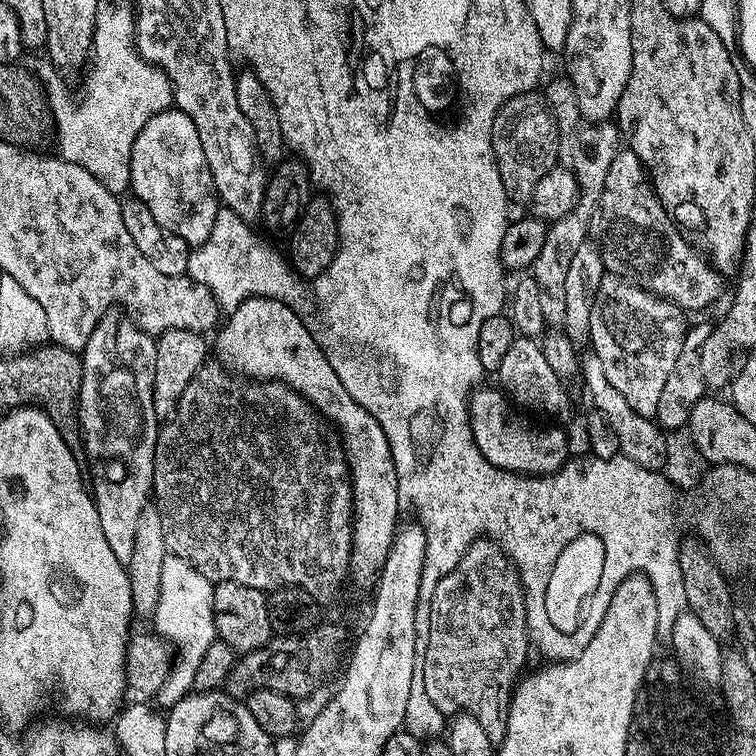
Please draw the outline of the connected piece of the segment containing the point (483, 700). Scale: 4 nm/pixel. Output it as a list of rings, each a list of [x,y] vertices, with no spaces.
[[[481,538],[474,541],[466,554],[462,554],[462,558],[445,571],[438,586],[434,586],[434,594],[427,604],[428,641],[425,644],[423,641],[422,644],[422,663],[418,668],[418,678],[426,686],[426,694],[430,694],[430,702],[434,702],[440,712],[465,712],[478,718],[492,745],[498,746],[504,740],[512,690],[525,671],[528,648],[530,652],[520,573],[496,541]]]

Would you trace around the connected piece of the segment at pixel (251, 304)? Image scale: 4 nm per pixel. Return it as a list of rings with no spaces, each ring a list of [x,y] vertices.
[[[245,301],[231,309],[229,316],[232,317],[219,325],[215,333],[214,356],[228,371],[250,380],[279,380],[317,408],[320,405],[320,388],[332,388],[338,381],[334,366],[330,366],[313,329],[311,332],[304,325],[303,318],[296,311],[293,305],[282,301]]]

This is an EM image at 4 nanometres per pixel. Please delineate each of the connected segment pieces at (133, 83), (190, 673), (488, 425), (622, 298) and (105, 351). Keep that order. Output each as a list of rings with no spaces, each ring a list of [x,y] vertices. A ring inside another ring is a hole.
[[[112,8],[109,12],[101,11],[96,20],[96,32],[93,34],[92,47],[94,55],[91,57],[92,69],[84,80],[84,89],[80,96],[72,96],[70,89],[64,85],[63,75],[54,74],[46,84],[46,107],[50,113],[50,124],[56,127],[56,148],[60,159],[82,166],[90,170],[106,186],[106,190],[117,194],[129,191],[132,179],[130,178],[130,154],[134,146],[136,133],[146,126],[154,114],[169,111],[172,99],[172,84],[167,74],[161,72],[155,64],[147,64],[134,43],[134,20],[131,15],[124,16],[120,8]]]
[[[168,554],[162,562],[161,593],[158,597],[155,635],[170,645],[174,653],[171,668],[162,684],[161,693],[188,694],[194,689],[194,674],[202,661],[202,656],[218,640],[212,613],[213,581],[207,580],[194,566],[182,558]]]
[[[477,387],[468,397],[468,425],[486,462],[503,472],[518,472],[521,476],[548,476],[557,472],[570,458],[567,434],[560,428],[535,428],[519,416],[521,413],[503,391],[484,387]]]
[[[605,274],[590,306],[588,340],[606,379],[638,414],[652,418],[658,410],[666,378],[678,362],[686,331],[685,309],[626,280]]]
[[[110,310],[96,323],[82,353],[82,386],[80,387],[80,437],[88,455],[87,475],[90,477],[92,500],[102,522],[102,534],[114,552],[114,558],[125,562],[133,551],[134,532],[139,518],[149,507],[152,492],[152,471],[158,417],[152,401],[156,336],[144,332],[123,311]]]

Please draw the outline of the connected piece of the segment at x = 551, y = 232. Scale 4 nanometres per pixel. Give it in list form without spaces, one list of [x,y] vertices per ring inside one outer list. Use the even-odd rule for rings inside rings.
[[[560,74],[546,84],[543,85],[545,88],[542,88],[542,95],[556,123],[558,164],[574,174],[580,191],[574,210],[548,224],[546,242],[530,269],[530,278],[538,286],[538,299],[545,325],[560,326],[566,318],[566,273],[570,270],[570,261],[578,246],[589,239],[592,215],[596,212],[598,198],[602,198],[602,186],[606,186],[606,170],[610,170],[610,162],[614,162],[622,150],[622,137],[615,123],[593,122],[582,118],[574,86],[567,75]]]

